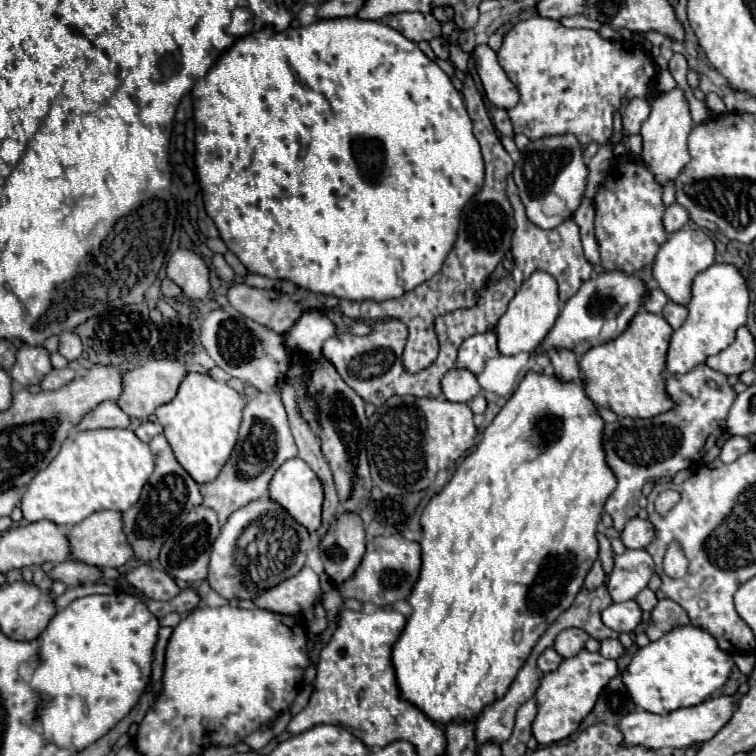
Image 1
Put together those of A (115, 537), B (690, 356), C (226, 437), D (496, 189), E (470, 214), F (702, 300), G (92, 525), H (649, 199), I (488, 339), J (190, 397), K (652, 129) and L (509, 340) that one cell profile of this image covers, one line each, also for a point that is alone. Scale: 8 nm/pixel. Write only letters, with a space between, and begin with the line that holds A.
A G
B F
C J
D E
H
I
K
L

